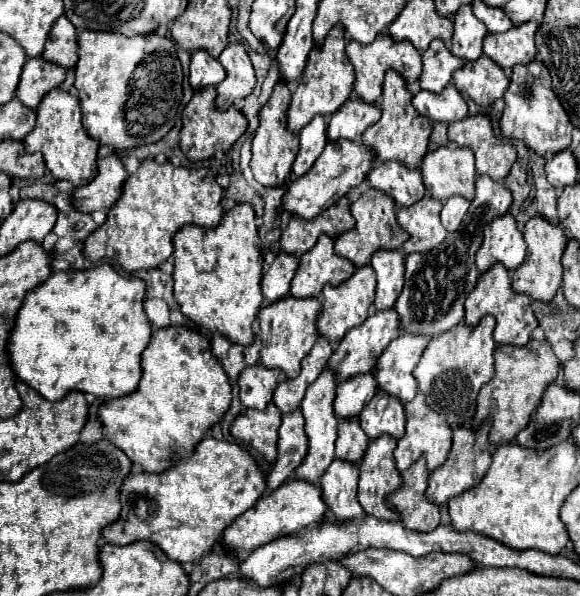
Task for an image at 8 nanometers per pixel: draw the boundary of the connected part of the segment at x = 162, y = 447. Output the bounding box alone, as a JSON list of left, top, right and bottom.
[99,327,231,473]

